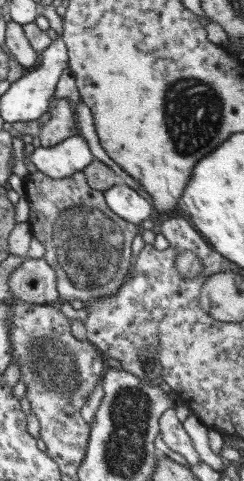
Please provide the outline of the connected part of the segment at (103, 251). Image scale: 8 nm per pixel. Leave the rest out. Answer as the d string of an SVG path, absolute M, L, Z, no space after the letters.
M41 172L27 175L24 187L30 206L28 223L32 235L45 247L43 257L56 272L56 287L61 301L97 299L116 293L127 279L131 266L131 242L138 233L138 225L117 216L106 203L104 192L88 185L83 172L65 179L51 179Z

